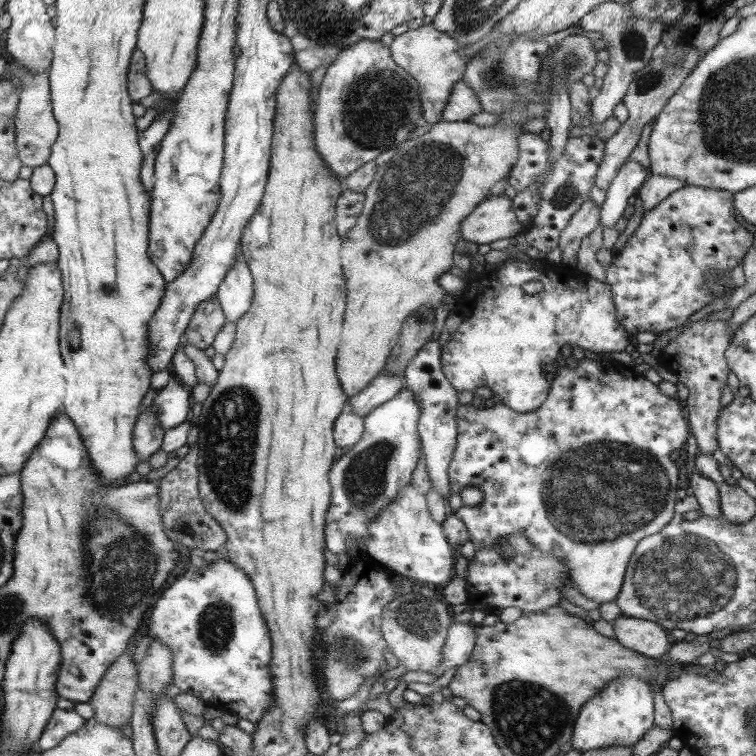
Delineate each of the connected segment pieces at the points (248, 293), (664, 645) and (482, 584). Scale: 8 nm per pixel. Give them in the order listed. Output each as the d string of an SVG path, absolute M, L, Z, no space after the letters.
M237 252L236 264L229 269L216 292L227 322L237 322L249 310L252 301L252 276Z
M619 616L611 622L615 640L629 650L637 650L646 657L663 659L669 648L665 630L657 623Z
M497 545L475 550L473 560L468 563L465 574L466 604L491 614L503 607L519 607L523 614L545 610L557 605L561 599L564 581L570 581L567 566L555 560L550 554L543 554L532 546L529 555L516 553L512 559L503 562Z

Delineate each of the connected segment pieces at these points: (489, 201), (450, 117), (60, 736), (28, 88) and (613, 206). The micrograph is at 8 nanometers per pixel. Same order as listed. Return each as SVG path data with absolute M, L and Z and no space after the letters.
M503 193L496 197L487 196L460 224L461 240L475 245L488 245L493 241L501 240L501 238L515 237L515 234L519 234L519 232L521 232L520 223L516 218L512 200Z
M462 80L453 85L452 93L449 95L448 105L441 114L441 121L465 122L471 116L480 112L479 100L476 94Z
M56 708L52 712L47 728L40 734L39 740L33 744L30 751L32 753L41 753L45 750L55 748L68 734L77 731L81 726L84 726L84 720L79 714L75 713L73 708Z
M12 63L11 74L18 78L14 84L17 84L18 93L20 94L15 117L17 156L25 166L30 166L31 168L45 165L50 153L50 146L57 138L58 131L56 120L53 117L53 113L51 113L48 70L31 74L28 70L24 70L22 66Z
M636 161L623 163L606 190L605 198L600 206L600 225L613 228L617 221L629 213L629 196L636 194L647 176L647 171Z

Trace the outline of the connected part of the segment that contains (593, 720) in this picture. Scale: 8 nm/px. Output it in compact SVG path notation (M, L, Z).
M636 675L622 676L611 681L601 694L597 694L597 698L591 698L581 708L581 718L577 718L577 726L573 726L570 743L572 749L579 750L581 754L612 746L632 747L653 724L653 692L650 685Z

